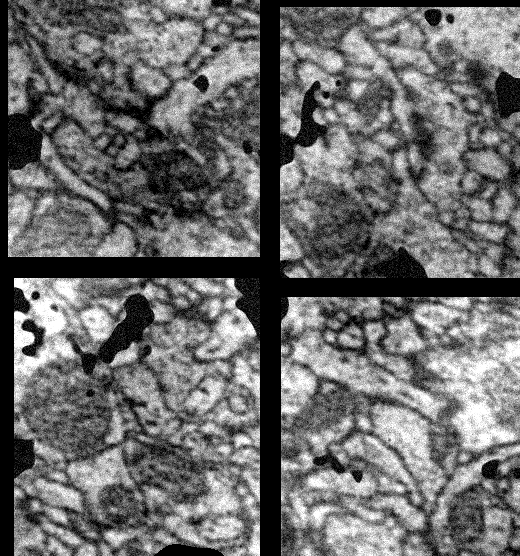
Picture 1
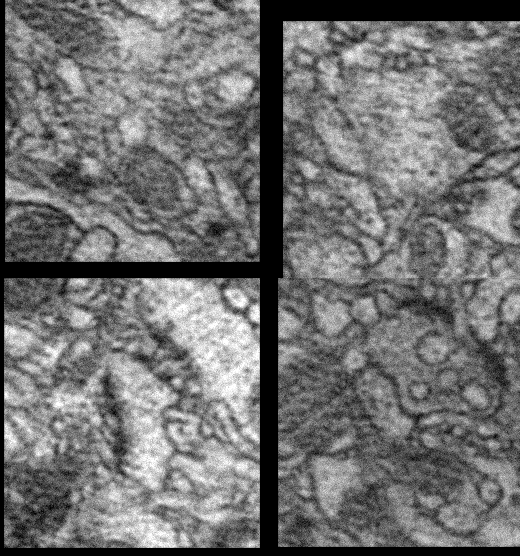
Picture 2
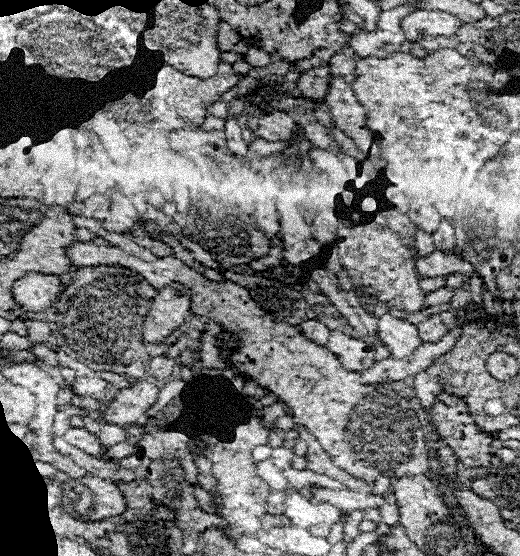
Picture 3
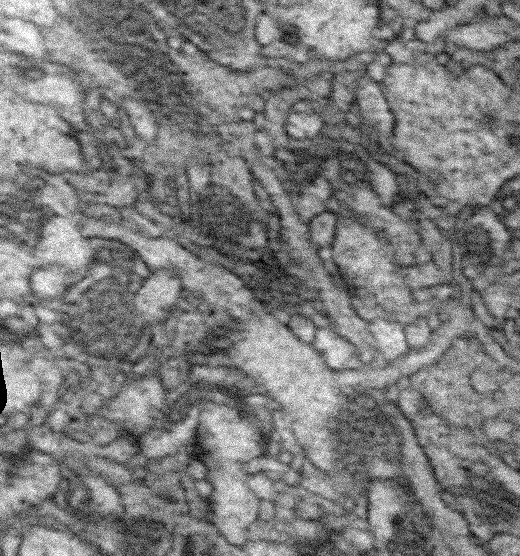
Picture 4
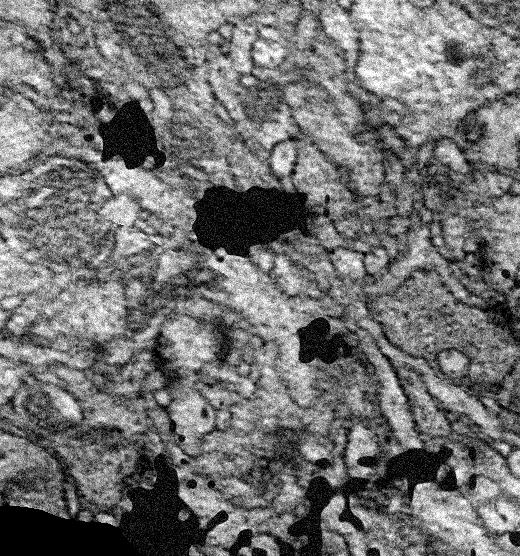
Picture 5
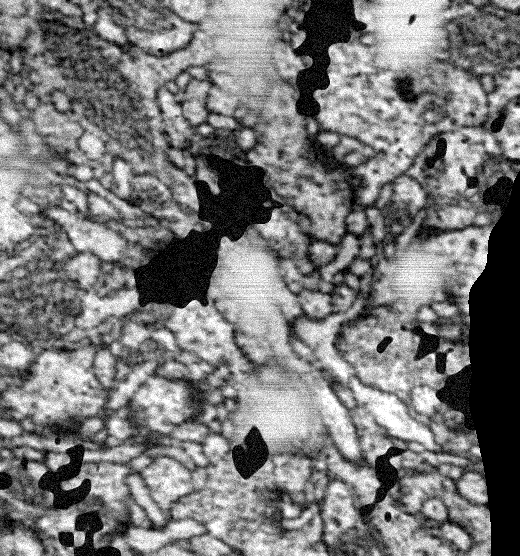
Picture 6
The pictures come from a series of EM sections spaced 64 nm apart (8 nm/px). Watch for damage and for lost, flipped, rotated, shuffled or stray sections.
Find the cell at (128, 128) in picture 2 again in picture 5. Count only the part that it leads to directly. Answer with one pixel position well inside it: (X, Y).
(162, 113)

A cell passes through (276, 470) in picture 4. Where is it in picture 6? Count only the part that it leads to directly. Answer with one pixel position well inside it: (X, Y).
(190, 432)

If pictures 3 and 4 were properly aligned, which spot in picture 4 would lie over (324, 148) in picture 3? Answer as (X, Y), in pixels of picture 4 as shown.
(350, 150)

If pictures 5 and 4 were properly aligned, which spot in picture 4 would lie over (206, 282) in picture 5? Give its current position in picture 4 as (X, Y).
(222, 349)

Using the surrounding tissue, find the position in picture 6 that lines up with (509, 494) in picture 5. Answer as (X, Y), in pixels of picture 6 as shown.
(462, 518)

